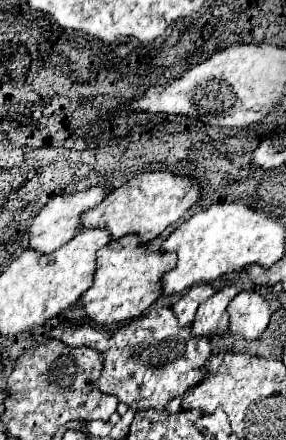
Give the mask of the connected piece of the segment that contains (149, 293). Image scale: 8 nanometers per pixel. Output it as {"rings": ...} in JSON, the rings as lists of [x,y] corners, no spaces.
{"rings":[[[125,235],[109,241],[97,251],[95,283],[83,293],[83,309],[89,319],[99,325],[111,325],[125,319],[139,317],[155,299],[161,297],[161,279],[177,263],[177,255],[165,251],[151,251],[141,243],[139,235]]]}

